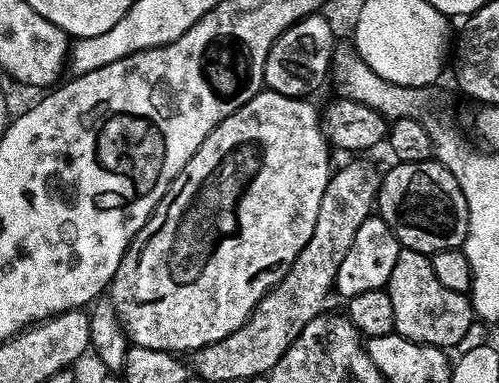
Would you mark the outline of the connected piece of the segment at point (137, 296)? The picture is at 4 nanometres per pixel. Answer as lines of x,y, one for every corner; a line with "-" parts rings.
269,89
258,92
250,101
246,101
246,105
242,105
242,109
230,113
230,117
226,117
209,133
206,141
198,145
194,157
186,161
182,173
174,177
162,201
152,210
152,216
148,218
146,225
142,225
140,232
132,239
112,278
110,298
116,305
124,332
135,346
173,353
191,353
207,343
222,341
222,337
234,333
234,329
243,325
248,314
256,308
257,301
287,273
290,265
294,265
298,253
302,253
306,241
310,241
310,233
314,233
314,221
318,221
318,205
322,205
322,193
326,193
326,185
334,170
334,163
328,160
328,141
320,128
321,112
318,107
316,111
311,101
308,97
283,96
282,93

